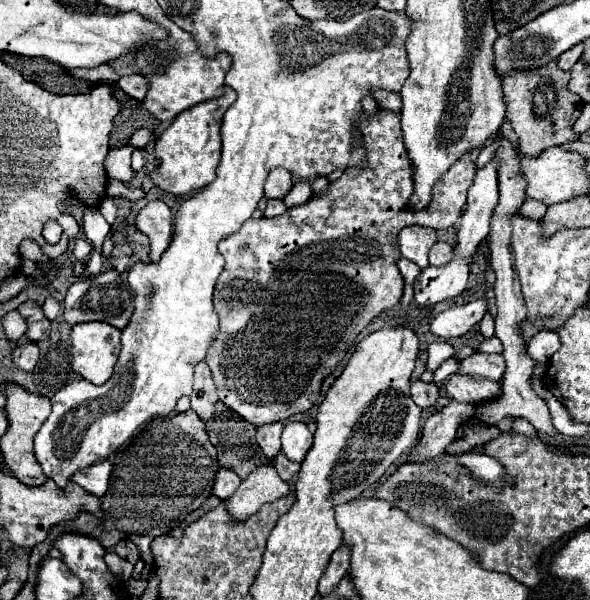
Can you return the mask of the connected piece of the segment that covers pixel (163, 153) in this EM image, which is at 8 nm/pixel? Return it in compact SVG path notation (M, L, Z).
M224 88L224 96L208 100L206 104L196 104L174 118L174 122L158 136L154 146L154 156L158 160L158 166L150 172L150 176L156 186L176 196L182 196L192 190L208 186L216 178L216 168L220 164L220 148L222 148L220 120L234 100L236 94L232 92L232 88Z

